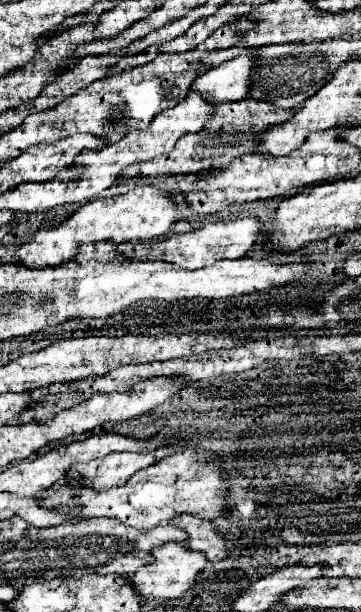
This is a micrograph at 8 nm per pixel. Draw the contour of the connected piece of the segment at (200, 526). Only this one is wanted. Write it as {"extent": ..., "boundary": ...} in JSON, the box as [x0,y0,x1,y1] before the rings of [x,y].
{"extent":[170,514,226,562],"boundary":[[[180,514],[180,516],[172,518],[170,524],[174,524],[176,528],[180,528],[184,532],[188,532],[188,538],[184,540],[184,546],[188,550],[204,552],[210,562],[218,562],[226,556],[224,538],[216,530],[210,528],[210,520]]]}

